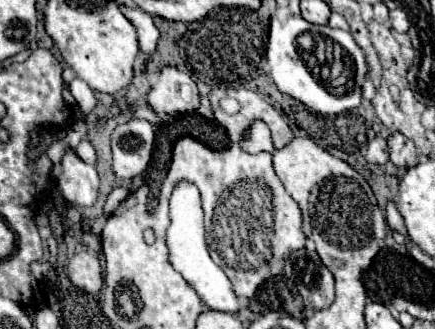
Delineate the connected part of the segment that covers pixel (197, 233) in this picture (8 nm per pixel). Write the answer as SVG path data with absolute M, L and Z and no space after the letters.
M183 179L173 187L171 203L169 203L169 217L171 225L167 229L167 249L169 249L169 263L171 267L195 289L195 293L201 297L201 301L217 311L237 313L239 301L233 293L231 281L223 273L219 265L213 263L207 251L205 243L205 229L203 229L203 209L201 209L201 195L195 183Z

